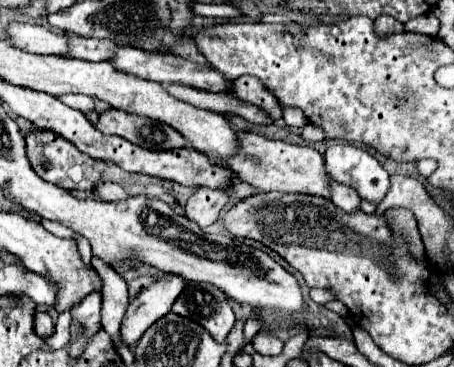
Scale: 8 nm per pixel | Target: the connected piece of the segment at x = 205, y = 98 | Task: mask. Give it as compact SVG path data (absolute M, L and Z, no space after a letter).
M178 83L164 85L164 89L168 89L168 93L176 99L188 101L188 103L204 107L204 109L212 109L218 113L236 113L236 115L246 117L250 123L260 123L260 125L272 123L264 113L256 111L254 105L240 103L240 101L236 101L236 97L230 97L228 93L206 93L202 89L194 89L194 87L182 85L182 83L180 85Z

